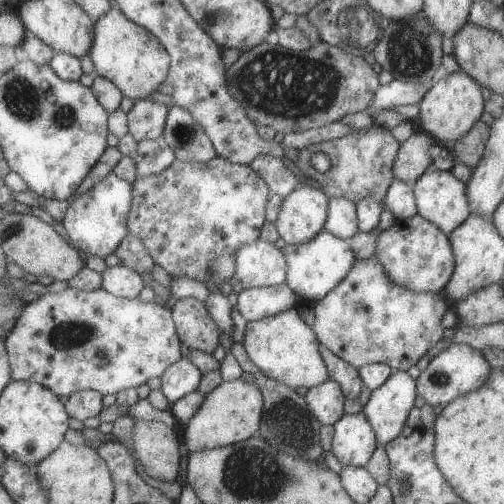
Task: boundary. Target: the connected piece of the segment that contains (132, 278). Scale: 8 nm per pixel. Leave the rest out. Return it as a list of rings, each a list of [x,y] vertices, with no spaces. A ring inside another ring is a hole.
[[[122,263],[113,267],[106,267],[102,276],[101,287],[121,299],[138,299],[138,295],[144,288],[141,274]]]

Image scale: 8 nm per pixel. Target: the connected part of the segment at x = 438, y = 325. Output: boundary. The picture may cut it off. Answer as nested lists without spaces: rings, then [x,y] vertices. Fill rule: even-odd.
[[[374,254],[368,260],[355,260],[346,278],[322,300],[313,304],[313,307],[315,310],[313,331],[320,345],[324,345],[354,368],[359,369],[370,363],[384,363],[395,372],[407,371],[414,364],[418,364],[418,360],[430,348],[443,340],[442,316],[451,305],[443,292],[417,293],[393,283]]]

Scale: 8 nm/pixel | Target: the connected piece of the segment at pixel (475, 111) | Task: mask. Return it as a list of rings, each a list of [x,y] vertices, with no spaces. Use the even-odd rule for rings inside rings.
[[[460,70],[434,83],[419,102],[420,126],[437,144],[448,147],[460,140],[484,114],[481,84]]]

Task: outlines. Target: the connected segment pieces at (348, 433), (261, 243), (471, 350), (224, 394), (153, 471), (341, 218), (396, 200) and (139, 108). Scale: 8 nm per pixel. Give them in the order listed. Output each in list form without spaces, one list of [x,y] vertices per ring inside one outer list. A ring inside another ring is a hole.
[[[345,414],[333,424],[334,434],[331,450],[345,467],[366,467],[377,447],[377,436],[366,415]]]
[[[260,238],[250,244],[241,246],[235,254],[234,282],[240,281],[244,289],[250,287],[278,286],[286,281],[287,262],[282,250],[275,243],[269,243]]]
[[[450,343],[429,362],[417,378],[417,394],[424,398],[425,402],[436,406],[447,405],[458,395],[474,393],[486,384],[492,370],[491,364],[486,360],[481,350],[462,343]]]
[[[241,379],[222,381],[212,392],[204,397],[198,412],[190,418],[184,438],[190,453],[199,453],[216,447],[225,447],[260,432],[263,409],[263,394],[256,384]]]
[[[135,420],[134,454],[148,476],[163,482],[178,478],[180,446],[174,430],[160,421]]]
[[[329,197],[325,229],[334,236],[347,240],[359,232],[355,202],[344,197]]]
[[[394,177],[384,198],[385,210],[390,210],[396,220],[406,220],[418,214],[414,184]]]
[[[152,99],[135,100],[127,112],[129,133],[137,142],[158,138],[163,134],[169,107]]]

